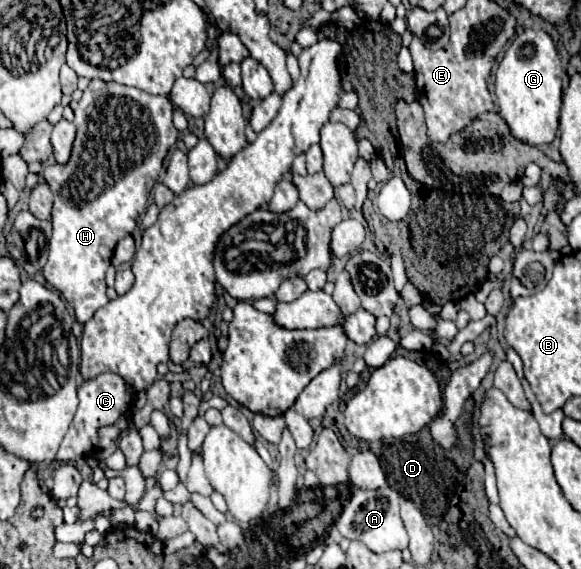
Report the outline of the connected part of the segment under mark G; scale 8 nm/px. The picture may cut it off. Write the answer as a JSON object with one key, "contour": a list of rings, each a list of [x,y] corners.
{"contour":[[[526,29],[510,45],[502,63],[498,65],[494,83],[498,111],[510,127],[514,139],[528,145],[548,145],[554,141],[562,97],[562,73],[564,69],[560,63],[560,55],[546,31]]]}

